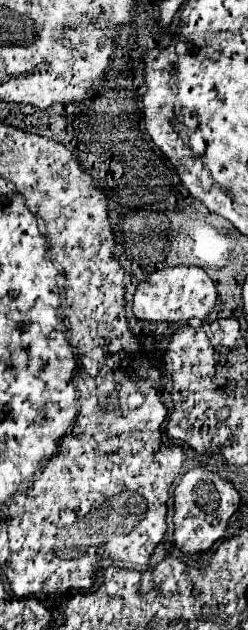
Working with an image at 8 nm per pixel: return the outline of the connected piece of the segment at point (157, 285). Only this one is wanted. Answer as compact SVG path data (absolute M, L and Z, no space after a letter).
M171 266L149 274L143 282L137 284L133 296L133 314L137 320L157 322L157 320L203 320L217 302L217 288L209 274L199 266Z

